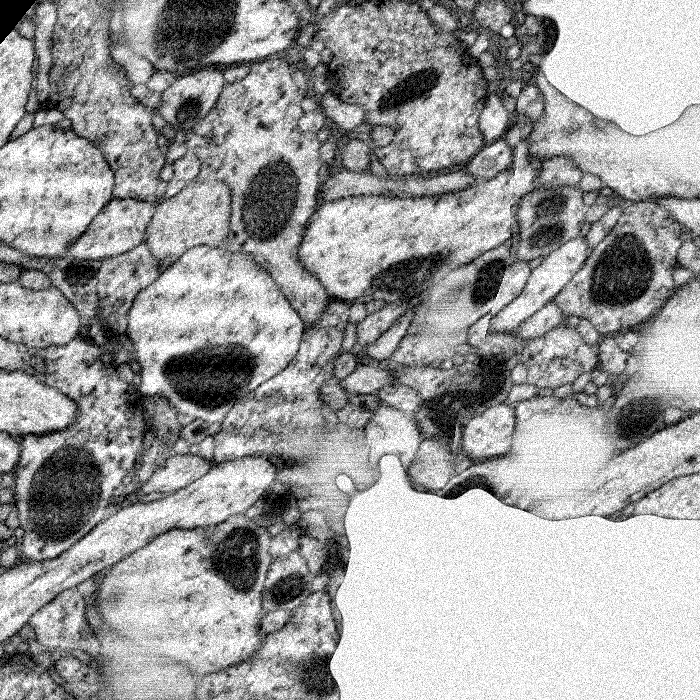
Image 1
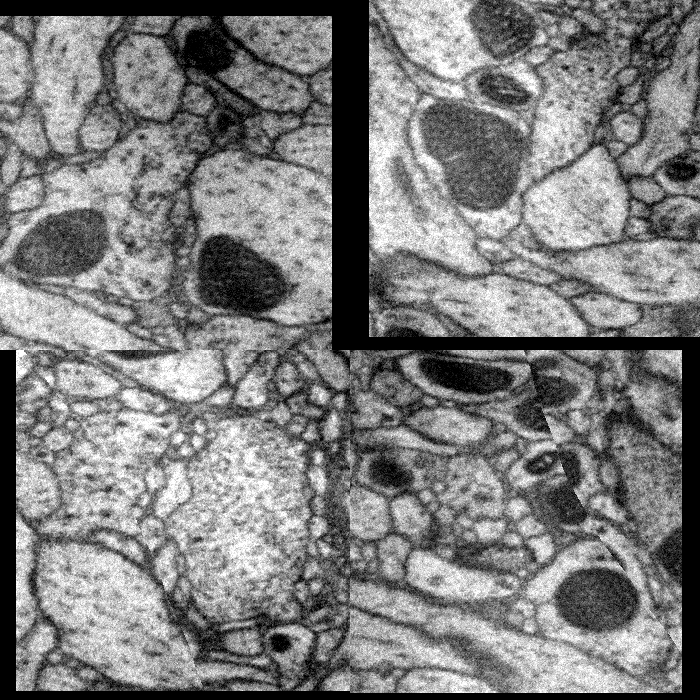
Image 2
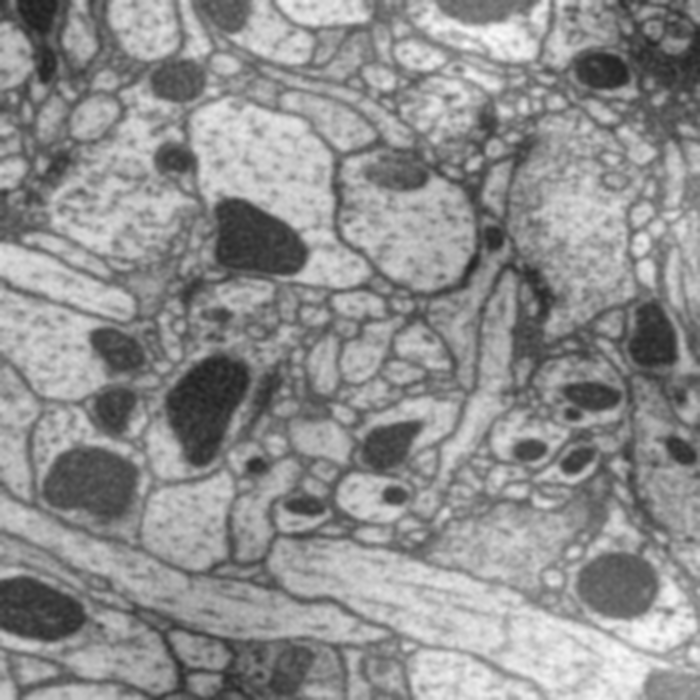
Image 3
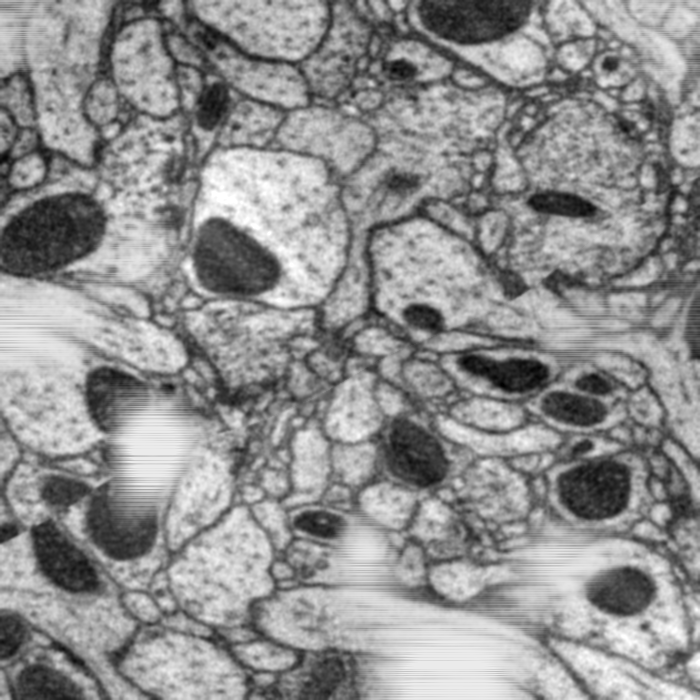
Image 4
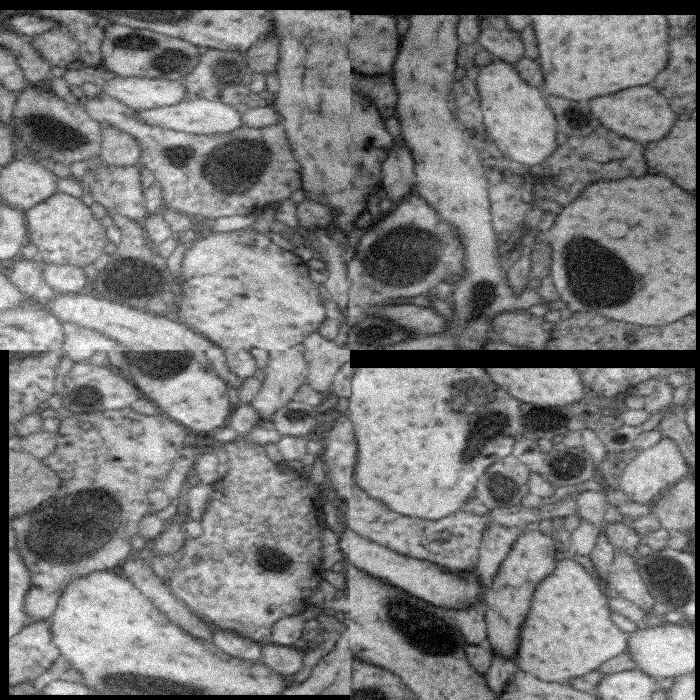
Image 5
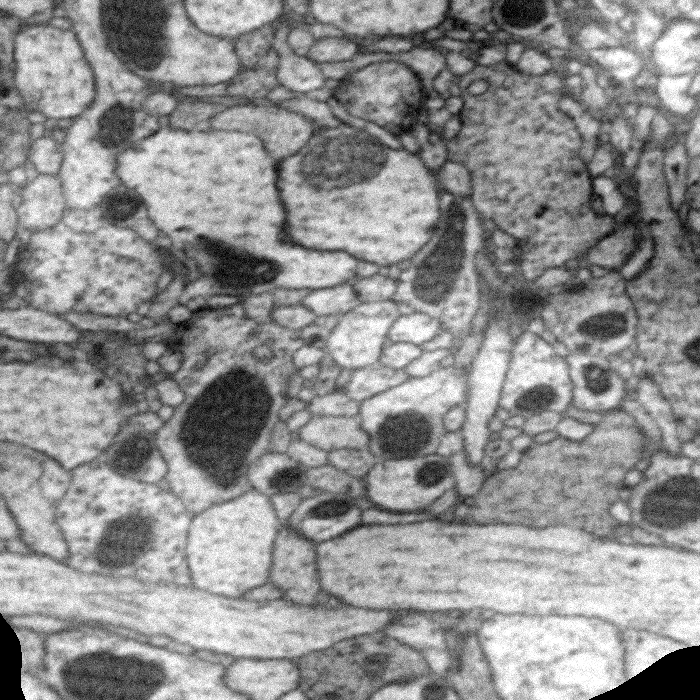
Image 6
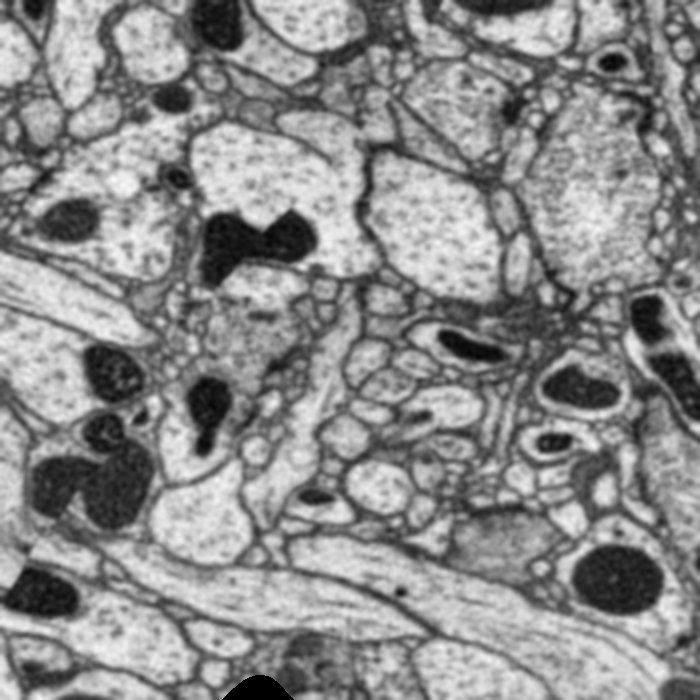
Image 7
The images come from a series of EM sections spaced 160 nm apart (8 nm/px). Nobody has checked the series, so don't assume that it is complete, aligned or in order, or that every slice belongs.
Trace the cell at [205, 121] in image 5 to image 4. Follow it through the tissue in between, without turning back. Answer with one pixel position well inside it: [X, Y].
[536, 438]

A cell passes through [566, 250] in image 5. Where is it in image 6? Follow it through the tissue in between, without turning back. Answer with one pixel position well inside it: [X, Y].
[216, 194]

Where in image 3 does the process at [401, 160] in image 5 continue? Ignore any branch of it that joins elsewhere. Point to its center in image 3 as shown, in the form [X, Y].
[8, 176]

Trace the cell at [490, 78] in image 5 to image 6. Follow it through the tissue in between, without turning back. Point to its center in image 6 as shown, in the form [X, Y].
[54, 76]

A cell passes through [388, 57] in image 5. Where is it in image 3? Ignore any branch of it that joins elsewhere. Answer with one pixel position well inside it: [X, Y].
[3, 57]

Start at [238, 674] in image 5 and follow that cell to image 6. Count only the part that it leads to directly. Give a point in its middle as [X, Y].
[388, 219]

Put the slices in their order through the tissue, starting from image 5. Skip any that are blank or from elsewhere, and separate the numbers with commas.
5, 1, 4, 2, 7, 3, 6

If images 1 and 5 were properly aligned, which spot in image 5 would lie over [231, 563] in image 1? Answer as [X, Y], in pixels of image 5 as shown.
[473, 419]

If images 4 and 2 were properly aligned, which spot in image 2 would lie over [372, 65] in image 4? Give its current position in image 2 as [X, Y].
[61, 411]

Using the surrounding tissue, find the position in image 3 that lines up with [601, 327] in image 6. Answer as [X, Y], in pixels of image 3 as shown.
[598, 393]

